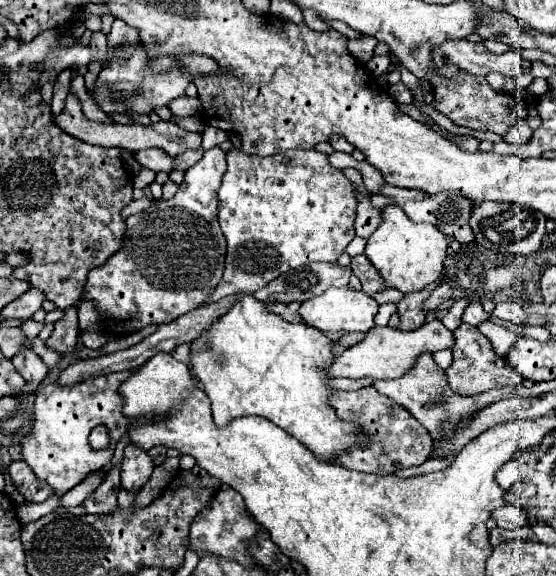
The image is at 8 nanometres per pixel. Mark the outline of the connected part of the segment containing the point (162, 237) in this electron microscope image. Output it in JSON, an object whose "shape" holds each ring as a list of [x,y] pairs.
{"shape":[[[212,147],[204,151],[202,159],[186,171],[186,177],[172,199],[160,199],[146,213],[138,213],[126,219],[128,229],[124,235],[122,249],[114,253],[114,257],[110,257],[108,263],[104,263],[100,269],[92,269],[92,273],[88,273],[88,283],[84,289],[84,299],[92,299],[96,307],[106,313],[106,331],[126,335],[140,331],[150,323],[170,323],[172,319],[192,311],[206,301],[208,293],[216,287],[216,281],[220,281],[226,257],[226,241],[216,217],[216,193],[224,173],[226,151],[220,147]]]}

